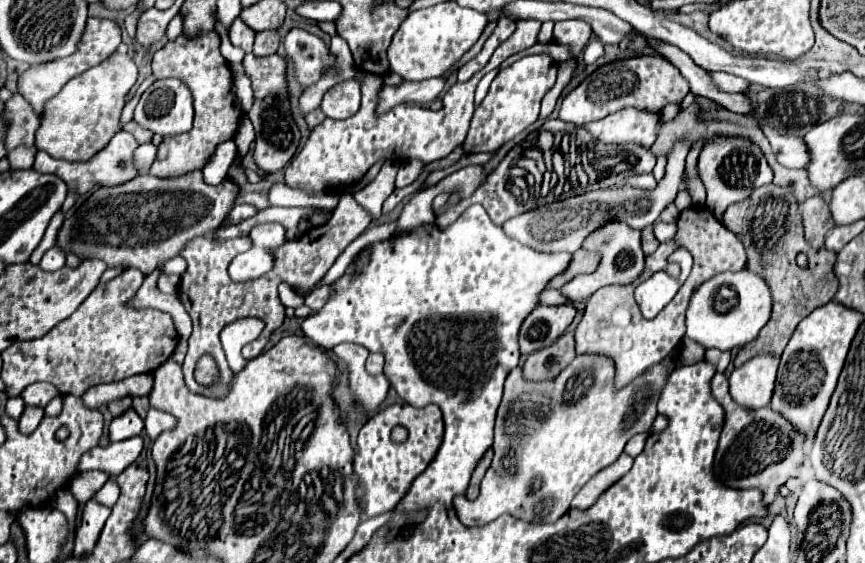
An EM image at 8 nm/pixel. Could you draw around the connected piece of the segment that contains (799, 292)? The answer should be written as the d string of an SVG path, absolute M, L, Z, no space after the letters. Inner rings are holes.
M773 183L755 189L747 201L731 205L723 215L723 225L729 231L733 231L739 237L739 241L745 245L747 251L745 269L755 275L763 275L773 295L773 311L771 311L771 319L767 321L767 327L763 327L759 339L747 343L747 347L741 347L741 351L735 357L735 367L743 365L747 359L755 355L781 355L797 323L805 319L821 303L829 303L837 291L839 281L833 273L837 253L827 251L825 247L821 249L809 247L803 239L803 227L799 235L799 223L801 217L797 217L797 201L793 193ZM799 253L807 255L809 259L807 267L797 265L795 259Z

